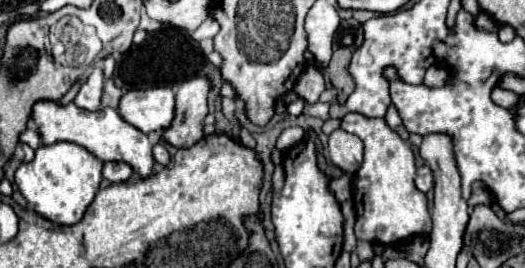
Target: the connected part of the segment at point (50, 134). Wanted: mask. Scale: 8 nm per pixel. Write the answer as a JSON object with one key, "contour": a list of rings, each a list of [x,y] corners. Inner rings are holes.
{"contour":[[[38,102],[34,104],[32,120],[40,128],[42,144],[54,144],[54,142],[74,142],[78,146],[84,146],[88,152],[92,152],[102,162],[126,162],[130,164],[140,178],[146,178],[152,174],[152,144],[144,132],[128,124],[118,110],[114,108],[102,108],[96,112],[86,112],[78,108],[76,104],[60,106],[58,102]]]}

